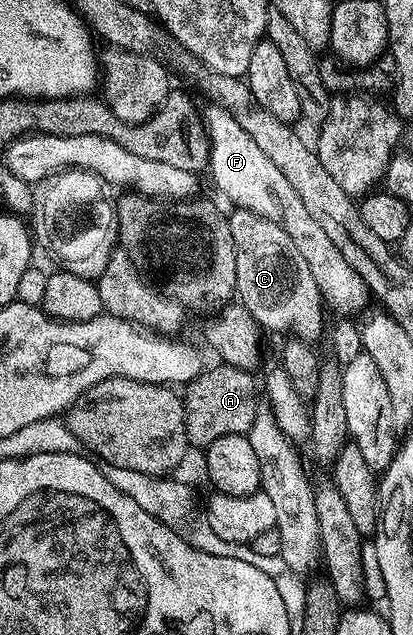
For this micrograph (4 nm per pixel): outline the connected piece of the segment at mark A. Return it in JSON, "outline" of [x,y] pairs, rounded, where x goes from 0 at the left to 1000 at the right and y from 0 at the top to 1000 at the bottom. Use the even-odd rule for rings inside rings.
{"outline":[[[540,572],[492,583],[487,591],[448,608],[443,635],[448,638],[448,682],[462,706],[494,707],[528,688],[547,685],[598,683],[617,665],[630,643],[625,625],[625,603],[617,592],[571,576]]]}

